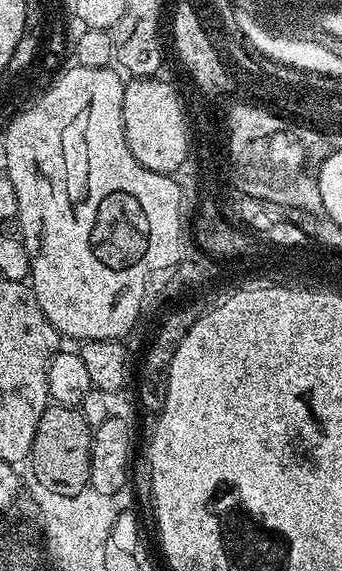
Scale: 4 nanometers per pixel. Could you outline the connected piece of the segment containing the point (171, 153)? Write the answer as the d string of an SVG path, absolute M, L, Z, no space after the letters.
M140 82L131 84L131 92L123 89L123 121L125 138L133 158L149 170L172 169L183 160L182 148L187 148L187 132L183 132L183 112L179 112L179 100L167 84Z

